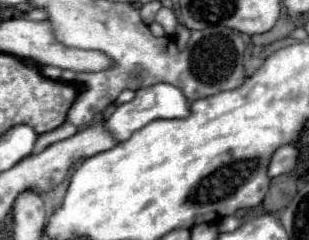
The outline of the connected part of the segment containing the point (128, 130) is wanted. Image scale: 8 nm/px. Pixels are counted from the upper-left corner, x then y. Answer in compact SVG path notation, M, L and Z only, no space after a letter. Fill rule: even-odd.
M154 84L136 92L132 102L126 102L116 108L116 112L104 120L104 128L118 140L124 142L132 136L132 132L144 128L152 120L172 120L172 118L186 118L188 116L188 100L186 96L172 84Z

